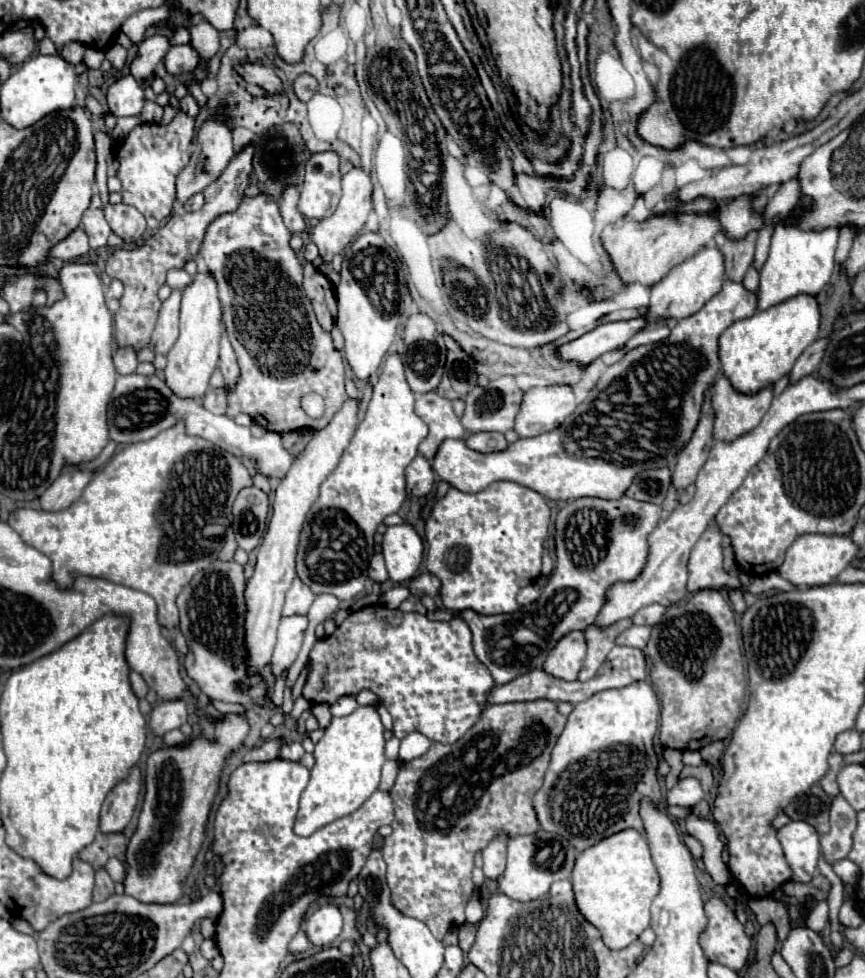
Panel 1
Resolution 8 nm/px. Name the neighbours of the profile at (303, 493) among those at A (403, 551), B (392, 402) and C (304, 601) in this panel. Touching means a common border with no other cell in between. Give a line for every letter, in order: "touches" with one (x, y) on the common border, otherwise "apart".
A: apart
B: touches (318, 495)
C: touches (284, 596)

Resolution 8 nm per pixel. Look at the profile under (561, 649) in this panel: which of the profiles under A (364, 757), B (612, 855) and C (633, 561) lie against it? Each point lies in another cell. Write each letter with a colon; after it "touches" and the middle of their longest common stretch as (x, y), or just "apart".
A: apart
B: apart
C: touches (557, 642)

